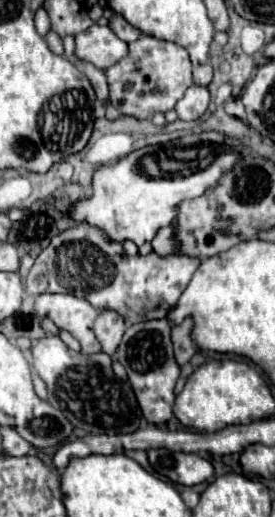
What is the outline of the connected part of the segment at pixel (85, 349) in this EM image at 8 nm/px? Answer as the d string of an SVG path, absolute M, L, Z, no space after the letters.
M43 293L35 301L35 311L39 317L49 317L59 329L69 331L81 343L83 355L93 355L101 351L91 327L99 311L91 307L91 303L87 303L85 299L77 299L69 293Z

